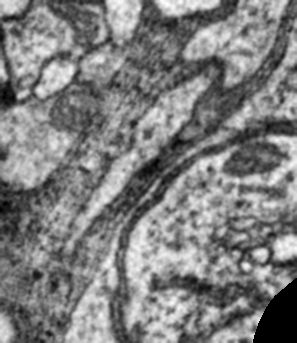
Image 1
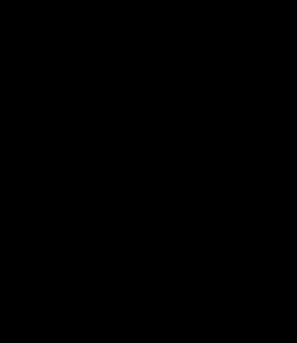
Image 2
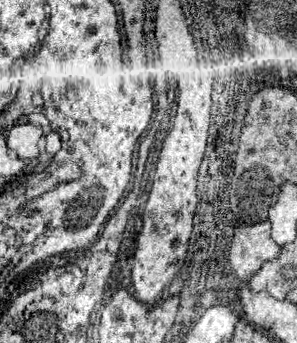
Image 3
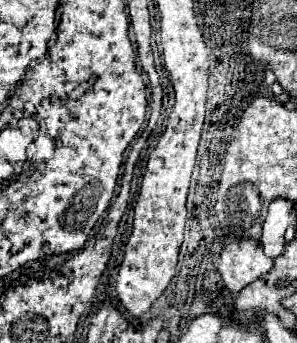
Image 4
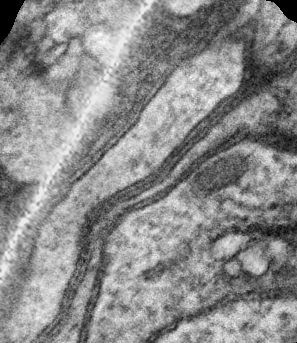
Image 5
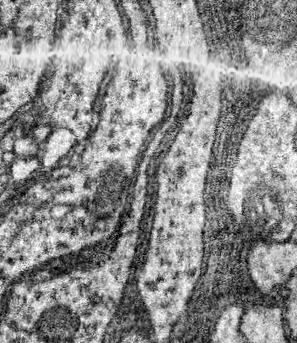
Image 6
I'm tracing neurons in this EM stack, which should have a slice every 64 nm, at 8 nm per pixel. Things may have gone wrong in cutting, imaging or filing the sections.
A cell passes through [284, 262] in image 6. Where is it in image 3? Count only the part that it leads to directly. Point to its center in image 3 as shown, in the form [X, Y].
[253, 246]

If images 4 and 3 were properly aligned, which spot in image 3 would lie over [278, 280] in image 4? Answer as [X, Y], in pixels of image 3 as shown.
[290, 269]

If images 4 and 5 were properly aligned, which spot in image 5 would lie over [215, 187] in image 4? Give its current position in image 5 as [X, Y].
[100, 117]

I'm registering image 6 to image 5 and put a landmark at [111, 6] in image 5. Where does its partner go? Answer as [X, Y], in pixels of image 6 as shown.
[291, 292]

